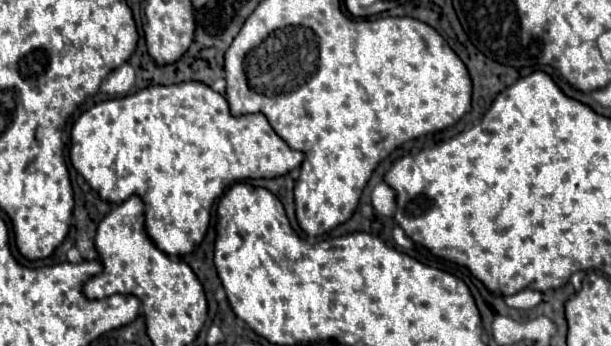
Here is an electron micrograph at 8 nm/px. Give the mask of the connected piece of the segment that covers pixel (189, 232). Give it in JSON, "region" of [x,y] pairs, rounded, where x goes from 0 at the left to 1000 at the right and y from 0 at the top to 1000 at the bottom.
{"region":[[[329,237],[244,249],[221,272],[172,289],[136,324],[116,376],[119,486],[162,561],[165,578],[198,590],[224,561],[237,584],[237,665],[273,740],[316,728],[342,653],[345,595],[378,532],[417,514],[453,514],[493,480],[496,445],[476,434],[444,370],[430,329],[378,335],[372,289]]]}

